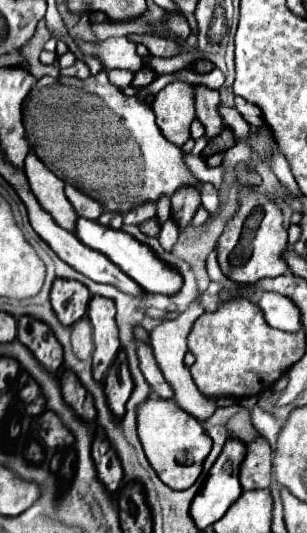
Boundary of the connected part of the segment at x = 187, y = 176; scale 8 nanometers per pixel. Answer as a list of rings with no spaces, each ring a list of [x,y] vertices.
[[[129,35],[107,39],[101,45],[79,43],[85,55],[101,57],[103,71],[85,81],[75,77],[43,77],[31,89],[23,105],[27,139],[33,143],[35,155],[47,169],[101,203],[103,211],[119,215],[127,215],[143,203],[157,203],[161,197],[171,197],[181,187],[203,187],[187,169],[183,151],[169,143],[159,131],[151,107],[137,97],[125,97],[121,89],[107,79],[105,69],[143,67],[143,59],[137,55],[135,47]]]

